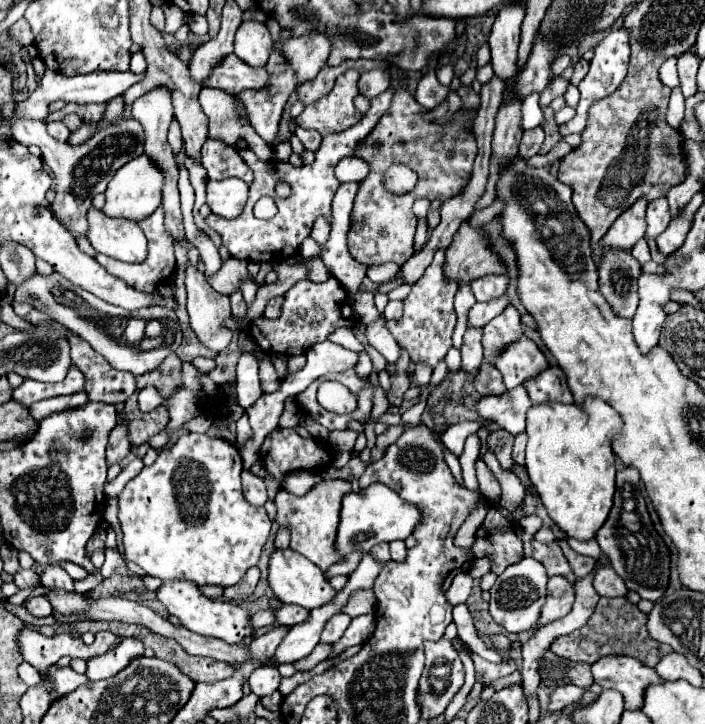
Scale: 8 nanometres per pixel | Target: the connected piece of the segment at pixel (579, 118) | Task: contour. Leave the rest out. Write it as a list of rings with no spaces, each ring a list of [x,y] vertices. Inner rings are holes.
[[[616,28],[616,30],[610,30],[600,42],[598,46],[594,48],[594,58],[590,60],[590,72],[588,76],[578,84],[578,90],[580,90],[580,102],[578,102],[578,112],[572,120],[560,124],[560,134],[566,136],[566,134],[574,134],[574,132],[584,132],[586,128],[586,120],[588,120],[588,110],[594,102],[610,96],[618,86],[620,82],[624,80],[626,72],[628,72],[628,62],[630,62],[630,44],[628,44],[628,32],[626,28]]]

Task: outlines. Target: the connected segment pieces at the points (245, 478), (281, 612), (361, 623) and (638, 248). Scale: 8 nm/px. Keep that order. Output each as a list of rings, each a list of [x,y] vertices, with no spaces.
[[[250,470],[242,472],[242,494],[252,506],[264,506],[268,500],[264,480],[260,476],[254,476]]]
[[[282,604],[282,608],[278,608],[274,612],[276,612],[276,620],[284,626],[290,626],[290,628],[306,622],[306,618],[310,616],[310,612],[306,608],[300,608],[300,606],[294,606],[294,604]]]
[[[374,614],[354,618],[352,624],[348,626],[348,630],[344,632],[344,636],[336,644],[332,644],[332,652],[328,658],[340,656],[350,646],[364,644],[364,640],[368,640],[368,636],[372,636],[372,632],[374,632]]]
[[[644,238],[632,248],[632,254],[634,254],[634,258],[636,258],[640,264],[644,264],[644,262],[650,260],[650,250],[648,250],[648,244],[646,244]]]

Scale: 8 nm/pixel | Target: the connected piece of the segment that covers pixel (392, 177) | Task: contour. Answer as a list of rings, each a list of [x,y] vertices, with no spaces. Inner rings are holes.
[[[398,164],[398,166],[392,166],[388,172],[386,172],[386,178],[384,178],[384,186],[388,188],[388,192],[392,192],[392,194],[406,194],[406,192],[410,192],[410,190],[414,190],[414,186],[416,186],[416,182],[418,182],[418,178],[416,178],[416,172],[414,170],[410,170],[408,166],[402,166],[402,164]]]

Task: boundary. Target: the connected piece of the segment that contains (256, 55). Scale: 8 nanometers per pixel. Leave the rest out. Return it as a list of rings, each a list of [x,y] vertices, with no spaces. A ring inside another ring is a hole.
[[[248,20],[240,24],[234,38],[234,52],[242,62],[252,64],[254,68],[266,66],[272,48],[274,46],[272,46],[270,32],[262,22]]]

